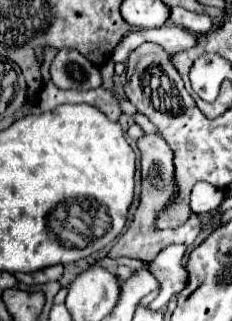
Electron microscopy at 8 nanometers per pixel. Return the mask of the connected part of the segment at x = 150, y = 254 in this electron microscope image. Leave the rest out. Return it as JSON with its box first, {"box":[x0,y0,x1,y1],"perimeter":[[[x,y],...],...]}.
{"box":[108,135,200,263],"perimeter":[[[144,135],[142,139],[138,139],[138,149],[140,149],[140,165],[142,165],[140,203],[134,213],[134,219],[130,221],[124,235],[112,245],[108,257],[112,259],[132,257],[144,263],[152,263],[156,255],[168,245],[184,243],[186,247],[192,247],[200,233],[200,217],[196,213],[190,213],[186,223],[182,223],[176,229],[154,229],[154,221],[158,221],[158,213],[162,213],[162,209],[166,209],[166,205],[170,205],[170,201],[174,201],[174,197],[178,195],[178,189],[174,189],[174,153],[166,145],[166,141],[158,135]]]}

